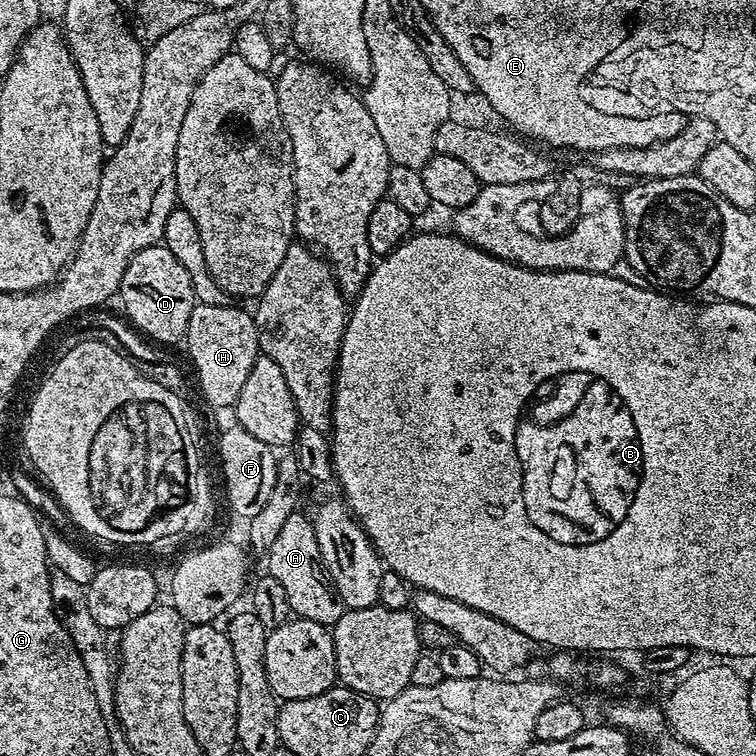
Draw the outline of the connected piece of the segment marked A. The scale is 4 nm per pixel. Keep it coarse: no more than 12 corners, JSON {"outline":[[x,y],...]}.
{"outline":[[297,510],[266,553],[293,617],[325,626],[346,610],[312,521]]}

